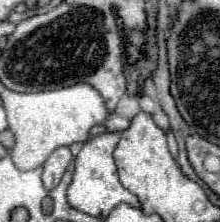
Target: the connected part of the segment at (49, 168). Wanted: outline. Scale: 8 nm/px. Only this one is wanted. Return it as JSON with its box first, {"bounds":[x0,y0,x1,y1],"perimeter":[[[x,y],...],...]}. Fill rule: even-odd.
{"bounds":[42,147,72,191],"perimeter":[[[60,147],[48,157],[48,161],[42,167],[42,183],[48,191],[54,189],[60,183],[60,179],[66,173],[70,161],[72,161],[72,155],[70,155],[68,147]]]}

